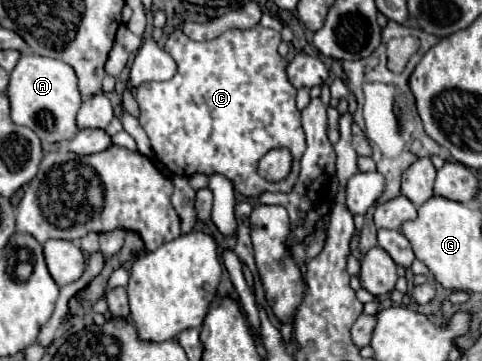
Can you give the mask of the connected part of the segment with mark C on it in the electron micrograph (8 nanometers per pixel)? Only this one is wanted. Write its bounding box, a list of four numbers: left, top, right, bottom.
[135,25,305,197]

